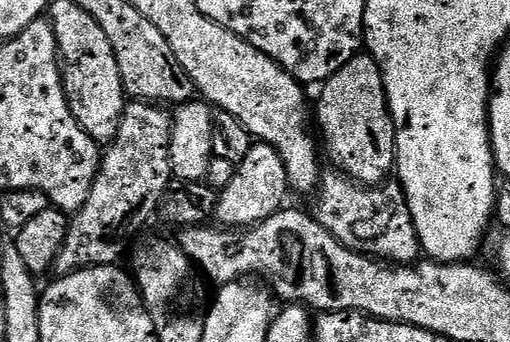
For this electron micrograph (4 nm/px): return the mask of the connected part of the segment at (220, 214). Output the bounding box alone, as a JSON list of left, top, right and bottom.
[216,143,290,230]

